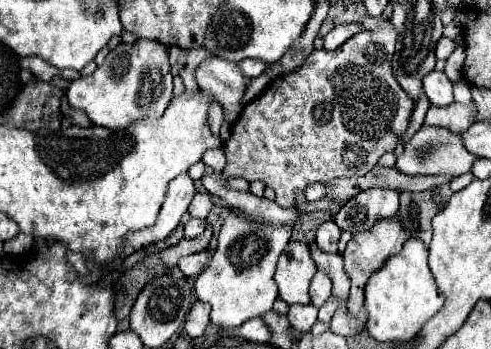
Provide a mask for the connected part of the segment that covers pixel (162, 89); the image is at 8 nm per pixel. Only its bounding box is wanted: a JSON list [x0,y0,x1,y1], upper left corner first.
[68,40,172,130]

